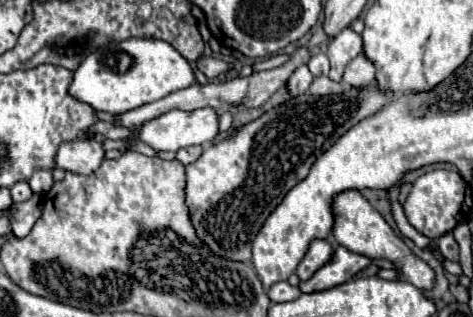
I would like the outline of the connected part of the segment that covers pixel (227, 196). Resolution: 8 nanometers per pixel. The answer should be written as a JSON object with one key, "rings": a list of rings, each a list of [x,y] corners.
{"rings":[[[375,85],[363,91],[347,89],[343,95],[327,95],[327,97],[315,97],[305,93],[263,113],[253,123],[247,123],[245,127],[235,131],[233,137],[207,147],[195,163],[185,167],[187,173],[185,203],[197,237],[219,257],[241,263],[251,261],[253,239],[261,231],[261,225],[267,221],[269,213],[273,213],[273,209],[283,201],[285,193],[289,193],[293,185],[297,185],[309,175],[313,161],[317,161],[317,157],[325,153],[325,149],[329,149],[347,129],[351,129],[361,119],[379,111],[381,105],[391,97],[393,97],[391,93],[379,91]]]}

